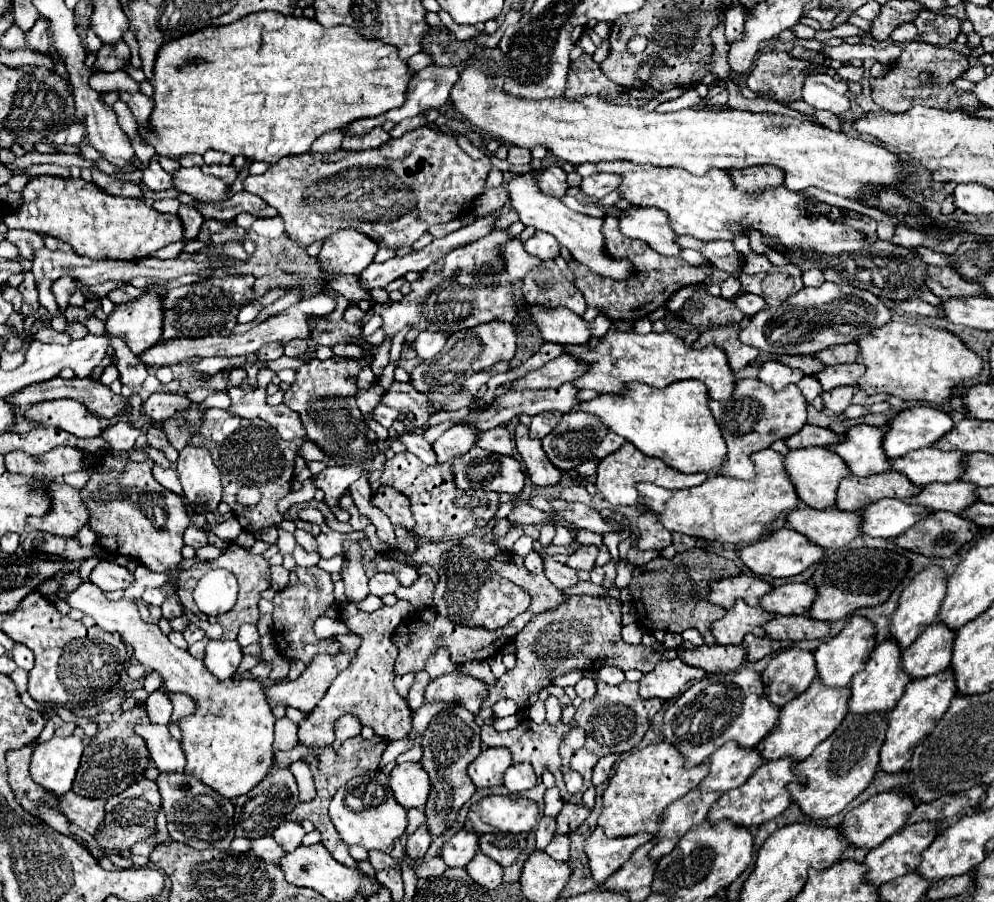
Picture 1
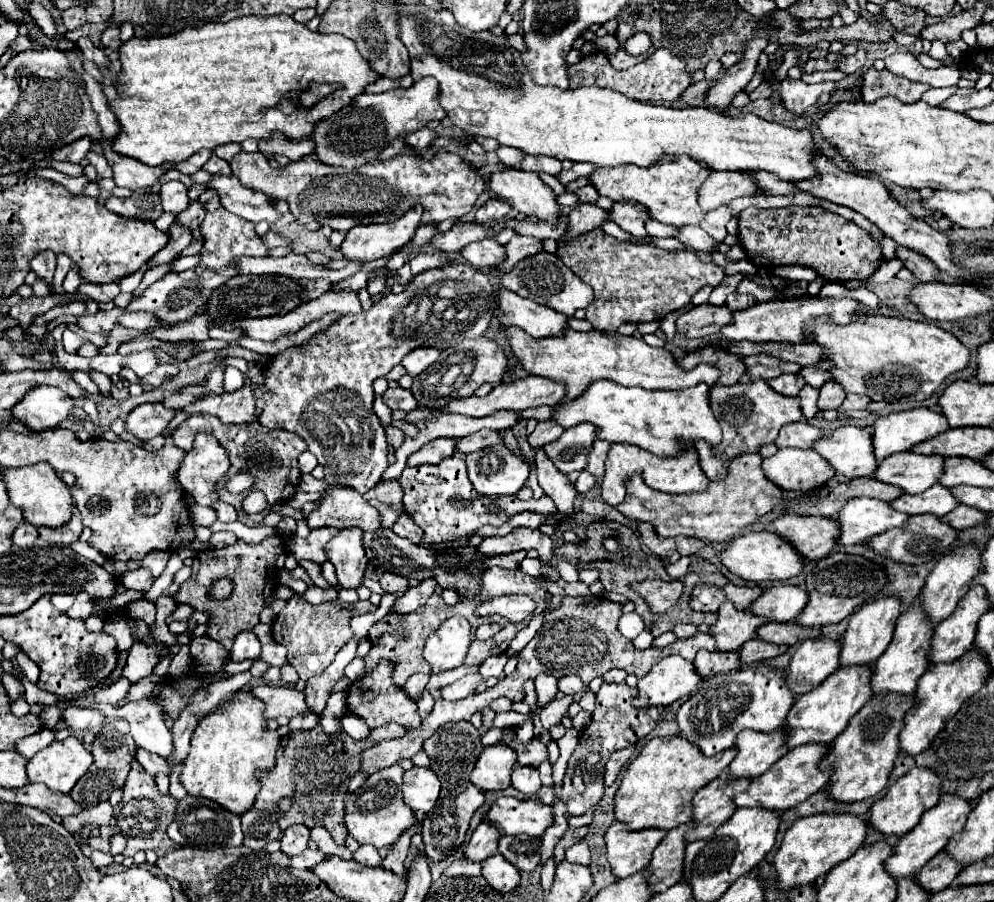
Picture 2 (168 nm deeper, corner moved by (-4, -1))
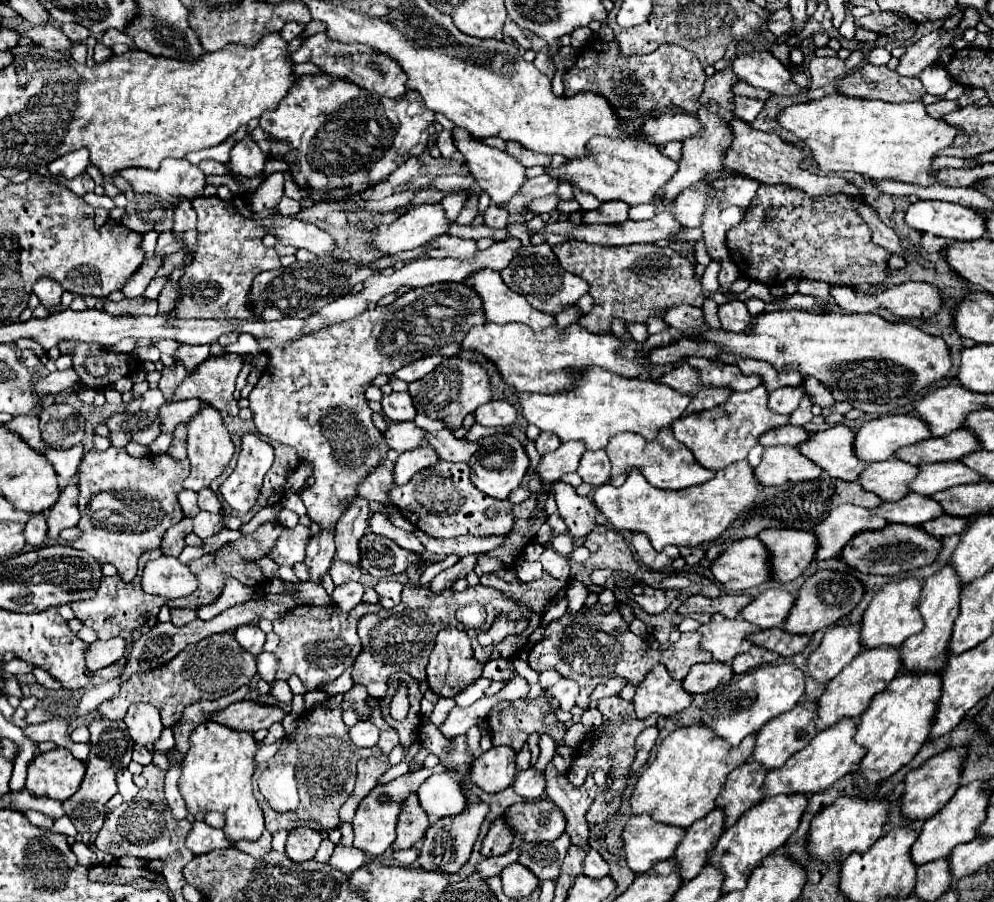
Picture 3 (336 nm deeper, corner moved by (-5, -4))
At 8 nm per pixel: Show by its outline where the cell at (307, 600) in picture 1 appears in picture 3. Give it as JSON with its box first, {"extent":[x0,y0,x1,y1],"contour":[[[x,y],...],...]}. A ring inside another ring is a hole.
{"extent":[274,604,380,690],"contour":[[[358,604],[350,612],[342,612],[338,606],[296,606],[288,610],[280,620],[276,618],[274,632],[280,636],[276,656],[280,660],[276,678],[288,680],[296,674],[306,690],[314,690],[320,684],[336,680],[346,666],[350,666],[360,654],[360,638],[356,634],[356,624],[368,612],[378,612],[380,604]]]}

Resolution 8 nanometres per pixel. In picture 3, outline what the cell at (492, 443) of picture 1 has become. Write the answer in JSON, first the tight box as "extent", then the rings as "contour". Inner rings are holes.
{"extent":[426,428,480,462],"contour":[[[448,428],[428,434],[426,440],[428,440],[428,446],[432,446],[438,452],[440,460],[448,460],[448,462],[468,462],[470,454],[474,454],[474,450],[478,450],[480,446],[478,440],[456,438]]]}

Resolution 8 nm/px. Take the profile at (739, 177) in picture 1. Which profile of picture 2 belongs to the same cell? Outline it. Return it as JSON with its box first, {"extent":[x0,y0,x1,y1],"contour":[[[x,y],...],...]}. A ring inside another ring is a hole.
{"extent":[699,171,761,211],"contour":[[[711,171],[705,183],[699,187],[699,205],[703,211],[713,211],[729,199],[757,195],[761,189],[753,183],[749,173],[741,171]]]}

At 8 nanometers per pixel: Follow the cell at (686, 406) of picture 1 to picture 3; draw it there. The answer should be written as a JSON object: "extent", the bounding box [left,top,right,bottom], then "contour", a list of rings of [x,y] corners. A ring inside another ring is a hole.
{"extent":[518,368,692,450],"contour":[[[594,368],[578,378],[576,388],[560,394],[518,394],[522,414],[540,430],[554,432],[562,442],[582,440],[588,450],[600,450],[610,436],[620,432],[636,432],[646,442],[652,442],[662,428],[670,428],[686,406],[692,402],[690,394],[678,394],[662,382],[648,378],[624,378],[610,370]]]}

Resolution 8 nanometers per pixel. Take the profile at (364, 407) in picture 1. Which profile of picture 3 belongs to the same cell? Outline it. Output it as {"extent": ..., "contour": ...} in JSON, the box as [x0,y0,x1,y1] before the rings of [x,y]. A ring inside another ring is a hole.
{"extent":[382,392,416,422],"contour":[[[392,392],[382,398],[382,412],[390,422],[404,422],[414,420],[416,410],[410,398],[410,392]]]}

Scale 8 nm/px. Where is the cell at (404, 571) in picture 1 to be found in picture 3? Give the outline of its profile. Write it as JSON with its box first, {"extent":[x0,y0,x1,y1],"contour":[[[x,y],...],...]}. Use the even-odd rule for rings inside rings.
{"extent":[374,580,404,608],"contour":[[[380,580],[380,582],[374,586],[374,590],[376,590],[378,596],[380,596],[380,604],[382,604],[384,608],[392,608],[392,606],[396,606],[396,604],[400,602],[400,594],[402,594],[402,590],[404,590],[404,584],[400,584],[400,582],[396,582],[396,580]]]}

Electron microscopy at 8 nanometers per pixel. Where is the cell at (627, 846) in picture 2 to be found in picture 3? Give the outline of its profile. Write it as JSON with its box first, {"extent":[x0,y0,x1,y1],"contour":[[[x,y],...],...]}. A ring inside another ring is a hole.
{"extent":[622,814,686,874],"contour":[[[648,814],[632,816],[622,830],[622,850],[628,868],[634,874],[644,874],[656,862],[672,858],[684,834],[686,830],[654,822]]]}

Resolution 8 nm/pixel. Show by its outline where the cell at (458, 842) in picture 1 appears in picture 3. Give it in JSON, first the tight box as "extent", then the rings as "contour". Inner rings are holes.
{"extent":[480,818,514,856],"contour":[[[498,818],[496,822],[492,822],[492,826],[488,828],[486,838],[482,840],[482,848],[480,854],[482,856],[500,856],[506,854],[506,850],[510,850],[510,844],[514,842],[514,832],[510,830],[510,826]]]}

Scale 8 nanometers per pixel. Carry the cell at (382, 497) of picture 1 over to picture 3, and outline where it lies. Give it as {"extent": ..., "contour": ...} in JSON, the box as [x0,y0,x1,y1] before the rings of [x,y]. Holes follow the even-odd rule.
{"extent":[358,466,394,502],"contour":[[[378,466],[358,486],[358,496],[366,502],[388,502],[392,486],[394,486],[394,474],[386,466]]]}

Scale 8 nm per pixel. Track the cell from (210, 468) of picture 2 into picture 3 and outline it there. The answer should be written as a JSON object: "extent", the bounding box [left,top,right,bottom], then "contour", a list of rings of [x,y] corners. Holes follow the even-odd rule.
{"extent":[184,406,234,492],"contour":[[[214,406],[202,408],[190,422],[188,422],[188,460],[190,460],[190,476],[184,480],[184,488],[200,492],[208,488],[214,478],[218,478],[226,466],[230,464],[234,454],[234,444],[228,436],[226,426],[222,424],[222,416]]]}

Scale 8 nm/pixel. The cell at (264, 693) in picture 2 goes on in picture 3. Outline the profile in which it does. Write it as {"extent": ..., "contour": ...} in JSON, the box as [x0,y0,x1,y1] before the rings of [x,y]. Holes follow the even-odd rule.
{"extent":[212,700,286,730],"contour":[[[242,700],[236,704],[230,704],[222,712],[212,714],[214,722],[220,722],[224,726],[236,728],[236,730],[262,730],[270,728],[274,722],[282,722],[286,716],[282,706],[272,706],[272,704],[260,704],[254,700]]]}

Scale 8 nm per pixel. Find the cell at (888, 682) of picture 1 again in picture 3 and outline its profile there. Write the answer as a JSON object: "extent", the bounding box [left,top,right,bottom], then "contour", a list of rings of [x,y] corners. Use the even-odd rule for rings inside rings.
{"extent":[900,564,960,674],"contour":[[[946,564],[938,574],[930,576],[922,586],[918,610],[920,610],[922,620],[924,620],[924,630],[918,634],[912,634],[900,646],[900,658],[902,658],[902,666],[906,672],[914,672],[914,674],[938,672],[946,664],[944,652],[948,650],[952,624],[954,624],[958,610],[960,610],[960,606],[958,606],[960,604],[960,582],[958,582],[954,570],[950,570],[950,568],[952,566]]]}

